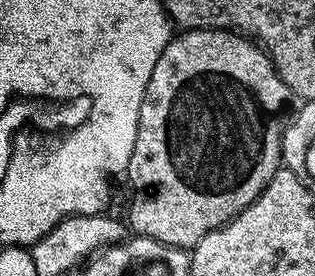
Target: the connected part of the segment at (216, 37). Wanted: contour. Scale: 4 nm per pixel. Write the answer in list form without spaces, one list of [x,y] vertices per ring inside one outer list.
[[[190,28],[179,34],[181,36],[173,35],[169,39],[168,45],[158,58],[158,63],[154,65],[154,74],[150,74],[150,82],[146,82],[146,94],[142,98],[138,114],[138,138],[134,138],[134,150],[130,154],[126,173],[126,179],[132,183],[132,209],[129,210],[126,220],[131,231],[137,236],[154,238],[175,248],[191,250],[199,240],[206,238],[206,234],[218,230],[242,210],[246,210],[246,206],[253,204],[270,182],[270,178],[274,178],[274,174],[280,171],[280,135],[284,132],[280,115],[283,114],[288,100],[290,101],[290,93],[280,75],[276,73],[272,59],[249,37],[223,28]]]

